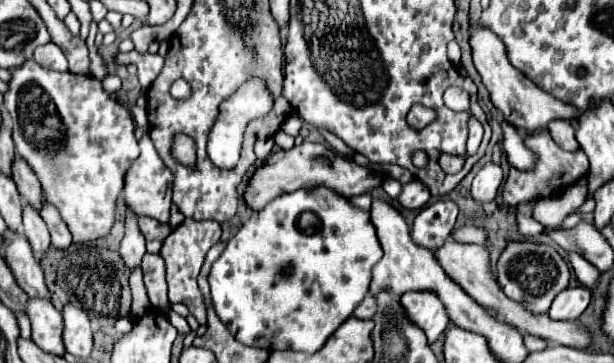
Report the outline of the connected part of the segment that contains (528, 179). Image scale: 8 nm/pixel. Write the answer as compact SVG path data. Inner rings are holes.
M546 129L526 135L524 145L536 155L536 163L528 171L510 167L510 175L500 191L502 203L506 203L506 205L518 205L524 201L536 201L536 199L546 199L546 197L560 197L568 187L572 187L576 181L580 181L582 177L588 175L590 165L588 165L588 157L584 155L584 151L582 149L578 149L578 151L560 149L552 141L552 137Z

